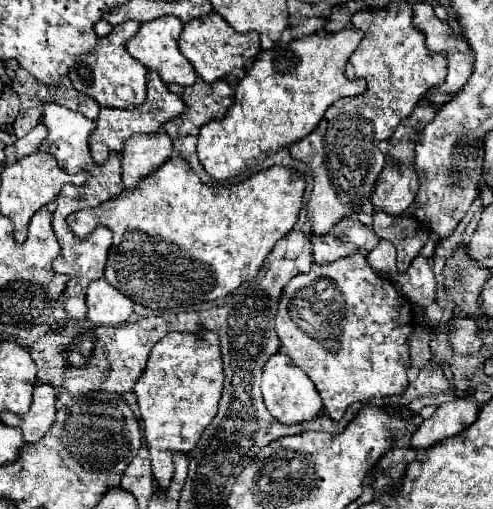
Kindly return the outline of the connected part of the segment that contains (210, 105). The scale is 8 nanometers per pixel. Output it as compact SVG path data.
M225 80L213 84L195 82L193 86L169 84L167 88L187 104L187 110L181 116L163 126L173 140L193 134L211 120L223 120L229 106L233 106L233 88Z

